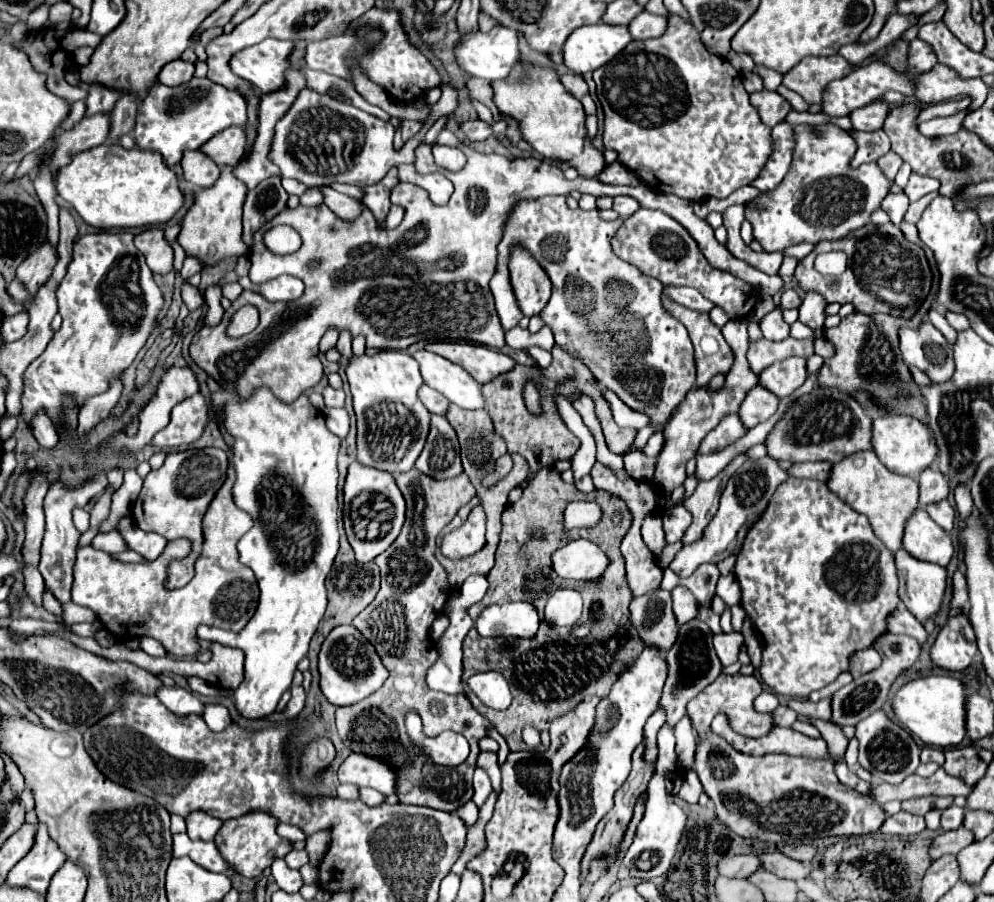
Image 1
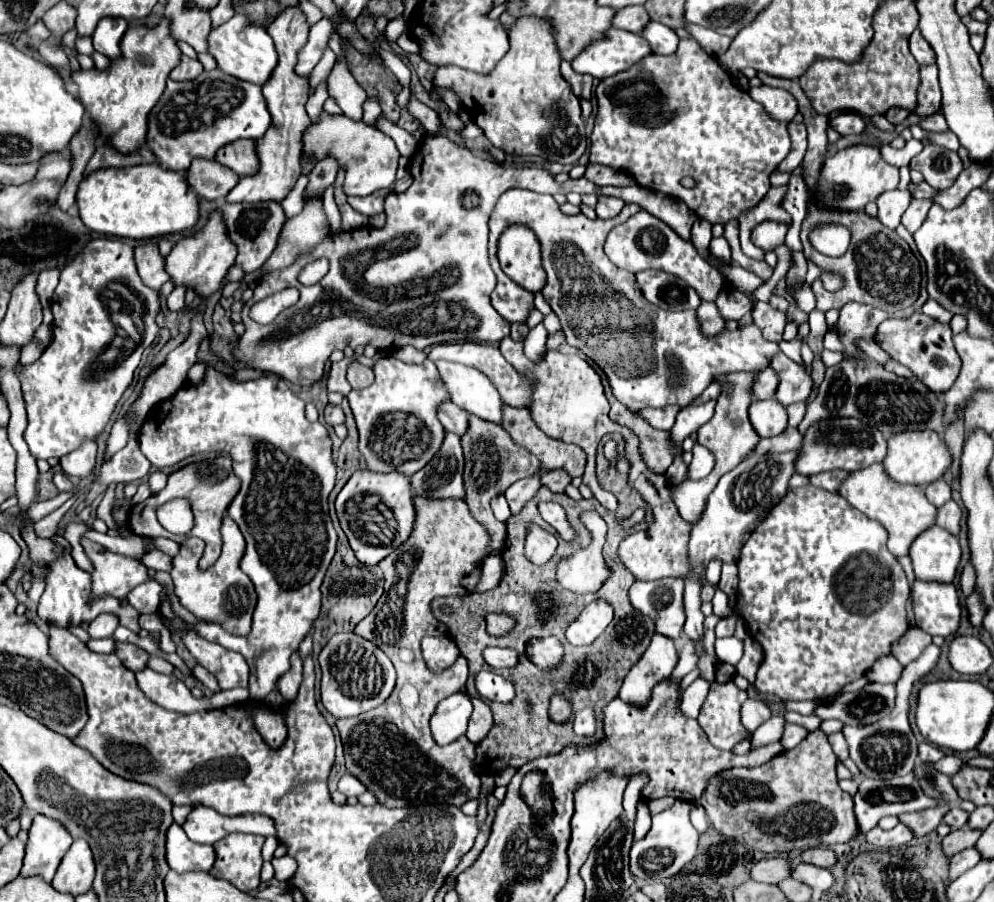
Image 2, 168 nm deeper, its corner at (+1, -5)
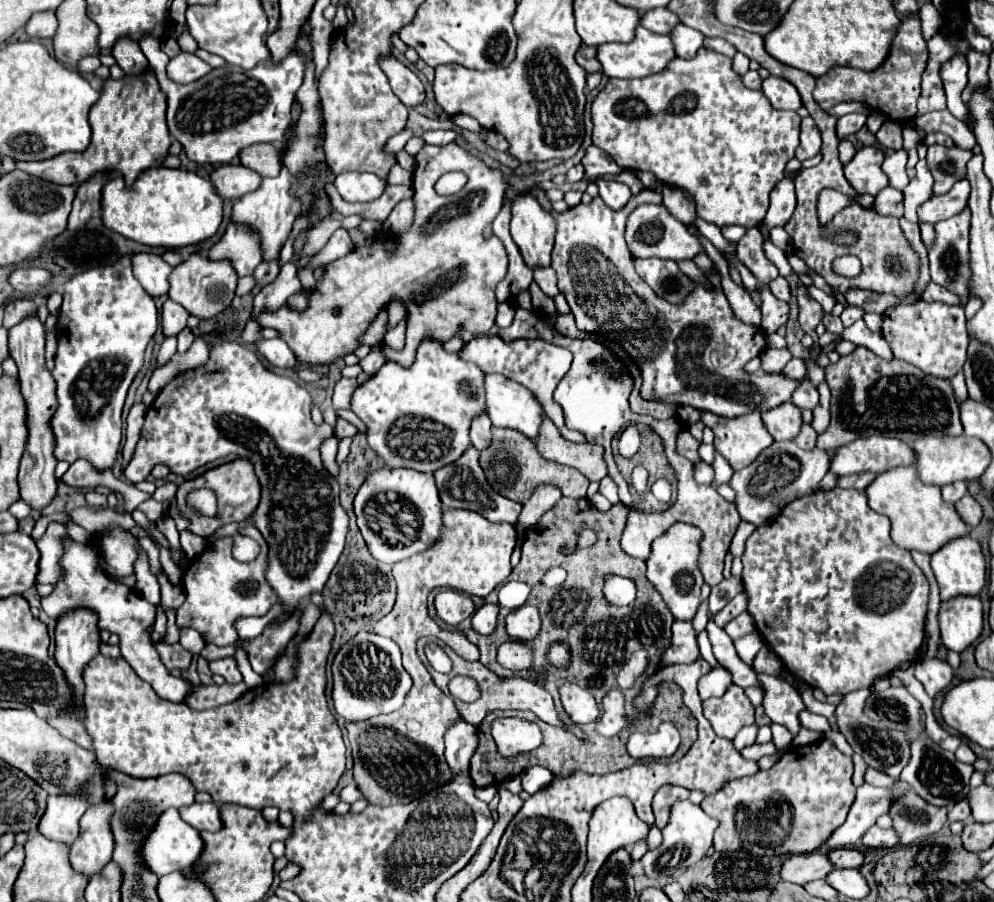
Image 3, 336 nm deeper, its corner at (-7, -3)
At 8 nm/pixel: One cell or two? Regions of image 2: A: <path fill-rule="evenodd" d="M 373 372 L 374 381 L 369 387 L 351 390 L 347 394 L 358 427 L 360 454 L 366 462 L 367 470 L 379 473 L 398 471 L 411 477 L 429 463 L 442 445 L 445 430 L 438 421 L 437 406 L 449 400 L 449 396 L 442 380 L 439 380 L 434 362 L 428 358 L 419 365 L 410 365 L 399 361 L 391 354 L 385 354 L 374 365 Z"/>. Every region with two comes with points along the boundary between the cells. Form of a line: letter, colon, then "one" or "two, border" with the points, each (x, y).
A: one

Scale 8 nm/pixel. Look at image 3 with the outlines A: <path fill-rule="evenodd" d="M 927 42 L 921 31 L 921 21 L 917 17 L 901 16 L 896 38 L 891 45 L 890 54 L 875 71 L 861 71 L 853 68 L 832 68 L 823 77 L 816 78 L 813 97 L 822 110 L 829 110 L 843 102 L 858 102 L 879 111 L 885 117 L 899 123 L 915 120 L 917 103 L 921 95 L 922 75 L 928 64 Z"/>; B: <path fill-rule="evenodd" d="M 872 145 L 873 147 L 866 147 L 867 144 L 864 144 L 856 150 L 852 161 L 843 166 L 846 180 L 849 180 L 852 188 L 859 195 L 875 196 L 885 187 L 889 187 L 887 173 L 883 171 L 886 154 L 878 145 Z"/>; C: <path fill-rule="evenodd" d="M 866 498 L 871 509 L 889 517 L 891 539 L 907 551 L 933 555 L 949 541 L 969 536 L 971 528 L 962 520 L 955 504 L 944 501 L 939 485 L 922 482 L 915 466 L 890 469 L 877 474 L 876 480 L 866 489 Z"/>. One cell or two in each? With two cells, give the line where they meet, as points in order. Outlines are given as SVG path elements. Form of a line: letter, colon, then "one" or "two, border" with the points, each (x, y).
A: one
B: one
C: one

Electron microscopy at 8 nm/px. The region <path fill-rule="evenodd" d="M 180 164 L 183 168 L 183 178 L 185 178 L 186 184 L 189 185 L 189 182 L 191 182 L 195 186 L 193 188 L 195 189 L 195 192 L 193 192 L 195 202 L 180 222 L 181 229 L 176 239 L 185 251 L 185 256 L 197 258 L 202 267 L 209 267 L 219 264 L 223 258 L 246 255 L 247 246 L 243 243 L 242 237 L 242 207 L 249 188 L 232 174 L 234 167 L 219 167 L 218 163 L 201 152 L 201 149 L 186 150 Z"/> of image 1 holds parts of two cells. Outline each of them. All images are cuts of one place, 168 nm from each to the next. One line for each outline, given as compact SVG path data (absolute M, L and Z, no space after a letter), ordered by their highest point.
M201 149L186 150L180 164L186 184L189 185L191 182L195 190L211 188L221 174L221 167L218 163L201 152Z
M231 166L221 167L214 186L195 190L195 202L180 222L181 229L176 240L185 251L185 256L197 258L202 267L215 266L223 258L244 256L247 252L242 237L242 207L249 188L235 178L233 169Z

